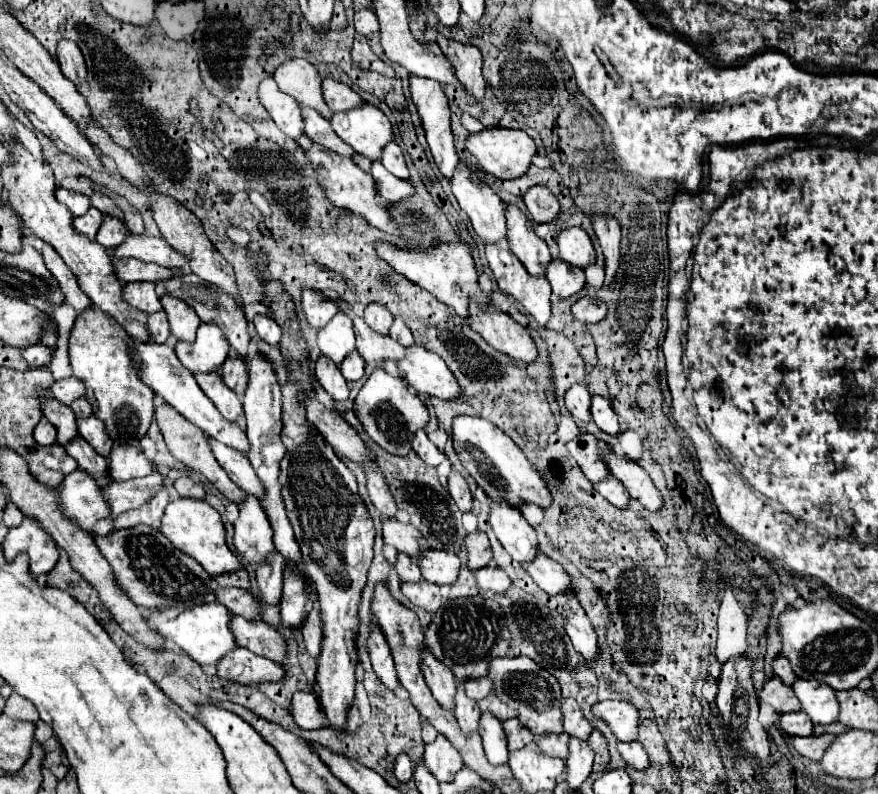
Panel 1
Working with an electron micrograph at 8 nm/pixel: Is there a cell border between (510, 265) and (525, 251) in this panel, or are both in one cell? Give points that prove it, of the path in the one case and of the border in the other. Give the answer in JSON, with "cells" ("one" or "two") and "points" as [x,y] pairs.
{"cells":"two","points":[[507,239],[510,250],[512,250],[516,258],[522,262],[532,276],[546,277]]}

